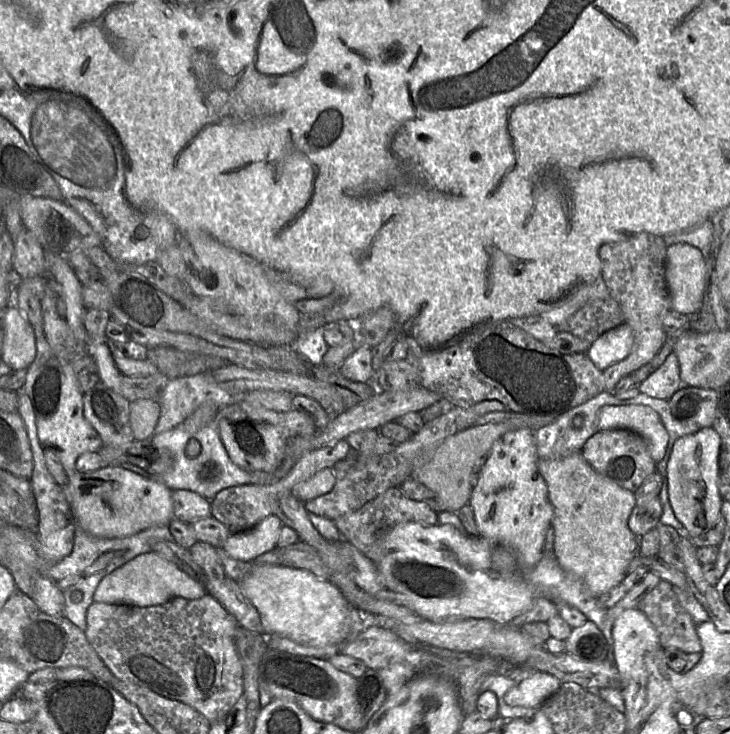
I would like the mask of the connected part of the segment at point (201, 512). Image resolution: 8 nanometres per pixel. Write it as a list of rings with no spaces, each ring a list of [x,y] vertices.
[[[178,489],[172,493],[173,516],[183,522],[193,523],[211,515],[210,500],[200,494]]]

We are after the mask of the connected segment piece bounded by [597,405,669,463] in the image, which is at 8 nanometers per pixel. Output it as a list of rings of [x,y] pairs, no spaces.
[[[618,405],[604,406],[597,413],[598,431],[609,429],[628,429],[639,434],[646,442],[652,459],[658,463],[667,450],[669,434],[659,414],[645,405]]]

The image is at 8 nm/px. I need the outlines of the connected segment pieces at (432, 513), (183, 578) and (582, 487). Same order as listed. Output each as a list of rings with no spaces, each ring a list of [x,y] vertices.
[[[399,486],[391,487],[351,513],[334,519],[343,538],[351,542],[359,551],[374,563],[380,558],[381,538],[391,528],[406,522],[419,522],[425,525],[439,523],[438,512],[427,503],[408,498]]]
[[[148,552],[138,555],[106,575],[95,591],[94,601],[145,607],[162,604],[177,597],[199,599],[206,594],[207,591],[199,579],[189,576],[176,564],[157,553]]]
[[[581,451],[560,459],[539,459],[539,472],[547,484],[549,499],[554,507],[554,554],[565,571],[583,580],[599,598],[621,584],[630,563],[639,555],[639,537],[628,527],[628,519],[636,506],[635,491],[625,489],[598,474]]]

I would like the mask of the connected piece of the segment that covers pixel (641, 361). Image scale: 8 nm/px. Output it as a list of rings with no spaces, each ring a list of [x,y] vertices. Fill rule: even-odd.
[[[648,232],[634,234],[625,240],[604,243],[599,248],[601,277],[609,295],[619,303],[624,323],[632,328],[635,337],[630,354],[604,370],[606,391],[613,392],[622,377],[648,363],[667,340],[663,318],[671,309],[671,296],[665,279],[666,248],[662,236]]]

